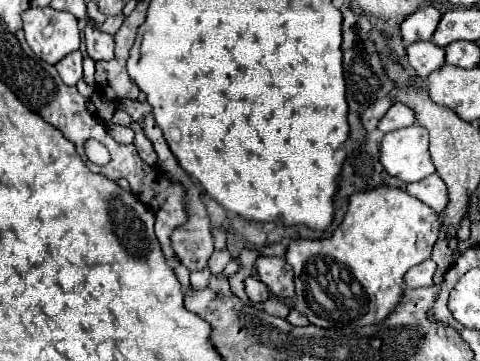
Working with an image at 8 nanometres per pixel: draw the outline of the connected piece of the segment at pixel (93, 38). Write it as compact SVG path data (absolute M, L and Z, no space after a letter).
M88 18L88 24L84 28L86 34L86 46L88 46L88 56L92 56L96 62L98 60L110 60L114 56L114 38L94 26L94 22Z

